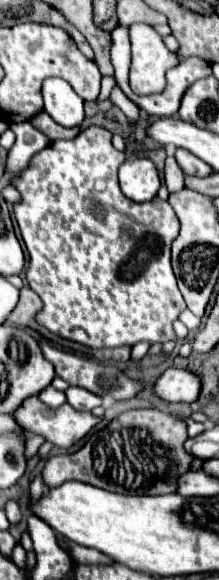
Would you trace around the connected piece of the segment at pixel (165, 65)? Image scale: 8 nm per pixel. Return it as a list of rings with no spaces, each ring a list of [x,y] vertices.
[[[144,23],[130,27],[132,65],[130,87],[136,95],[162,93],[166,87],[166,71],[178,63],[174,53],[168,51],[162,37]]]

